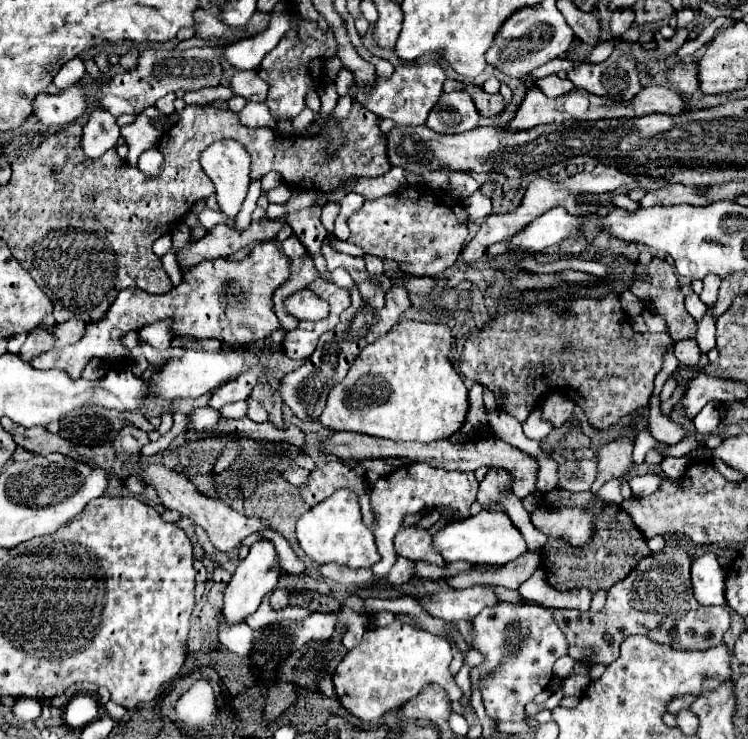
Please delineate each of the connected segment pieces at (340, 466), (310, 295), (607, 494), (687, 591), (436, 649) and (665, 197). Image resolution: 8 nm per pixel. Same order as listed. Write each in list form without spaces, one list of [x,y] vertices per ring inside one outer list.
[[[340,460],[328,462],[326,466],[310,472],[308,486],[298,486],[302,498],[308,506],[316,506],[318,502],[332,496],[340,488],[348,488],[348,490],[356,492],[356,496],[360,498],[362,514],[364,514],[364,524],[370,530],[376,530],[376,516],[374,516],[372,504],[370,504],[370,488],[368,488],[366,480],[356,476],[356,472],[348,464],[344,464]]]
[[[300,290],[284,298],[284,310],[296,320],[322,320],[328,316],[330,306],[310,290]]]
[[[626,476],[622,478],[616,478],[616,480],[610,480],[598,494],[596,498],[598,500],[604,500],[606,504],[622,504],[622,494],[620,494],[620,482],[626,480]]]
[[[668,540],[662,552],[644,556],[624,580],[608,592],[606,606],[600,612],[578,612],[568,608],[552,608],[552,618],[566,634],[568,656],[584,666],[610,666],[620,652],[620,642],[630,634],[646,634],[660,644],[680,650],[708,650],[722,642],[730,626],[726,606],[702,606],[694,598],[690,582],[692,558],[684,542]]]
[[[402,620],[376,630],[366,630],[358,646],[354,646],[334,672],[334,686],[342,706],[364,722],[378,720],[384,712],[400,708],[422,692],[428,684],[438,684],[448,692],[452,702],[462,698],[462,692],[454,684],[448,666],[452,662],[450,642],[434,636],[426,630],[418,630]]]
[[[668,184],[666,188],[658,188],[654,192],[646,192],[646,196],[638,204],[640,204],[640,208],[648,208],[648,206],[678,206],[678,204],[706,206],[708,200],[698,196],[698,190],[694,186]]]

